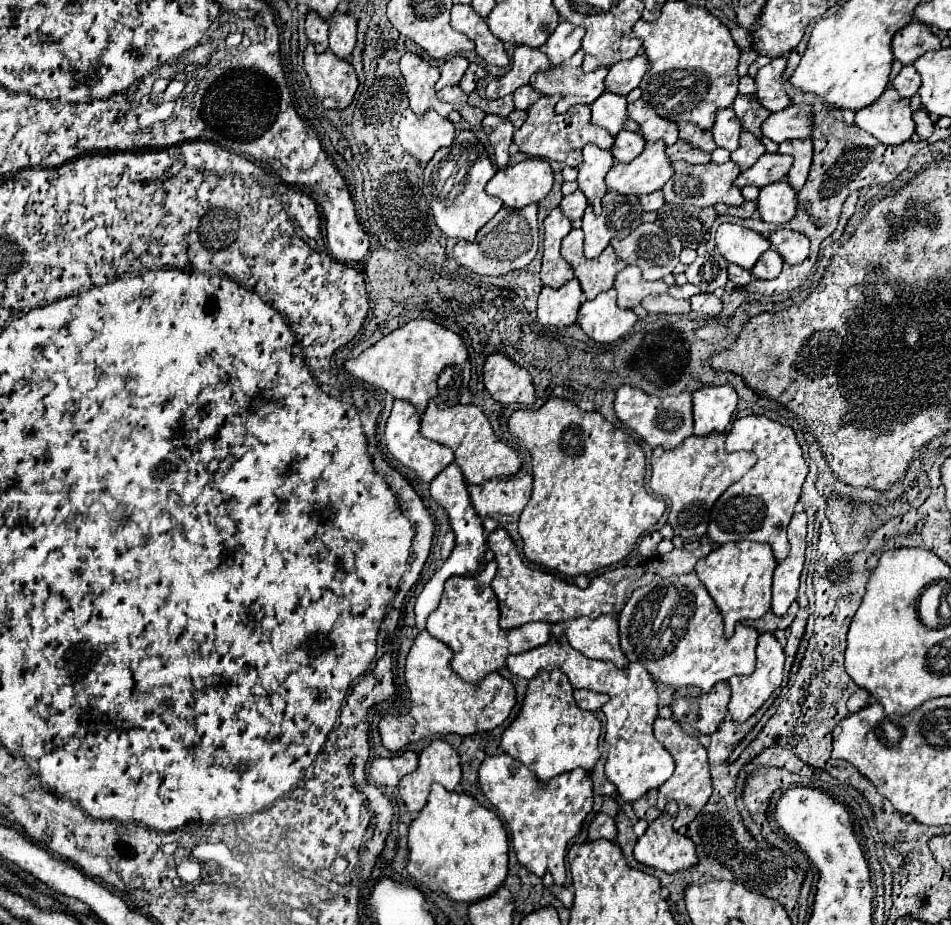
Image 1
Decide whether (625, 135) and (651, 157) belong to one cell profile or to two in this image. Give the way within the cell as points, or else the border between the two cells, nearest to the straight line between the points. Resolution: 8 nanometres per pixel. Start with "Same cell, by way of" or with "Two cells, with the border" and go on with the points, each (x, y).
Two cells, with the border (617, 163), (628, 163), (634, 160), (634, 158), (640, 156), (640, 154), (642, 154), (642, 152), (646, 149), (647, 143)

